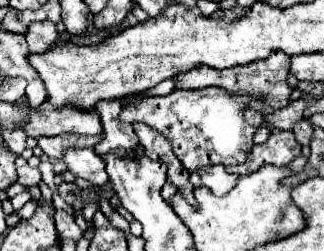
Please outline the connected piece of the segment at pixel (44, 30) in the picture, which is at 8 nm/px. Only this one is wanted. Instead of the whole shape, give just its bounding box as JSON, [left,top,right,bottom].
[24,21,58,53]

